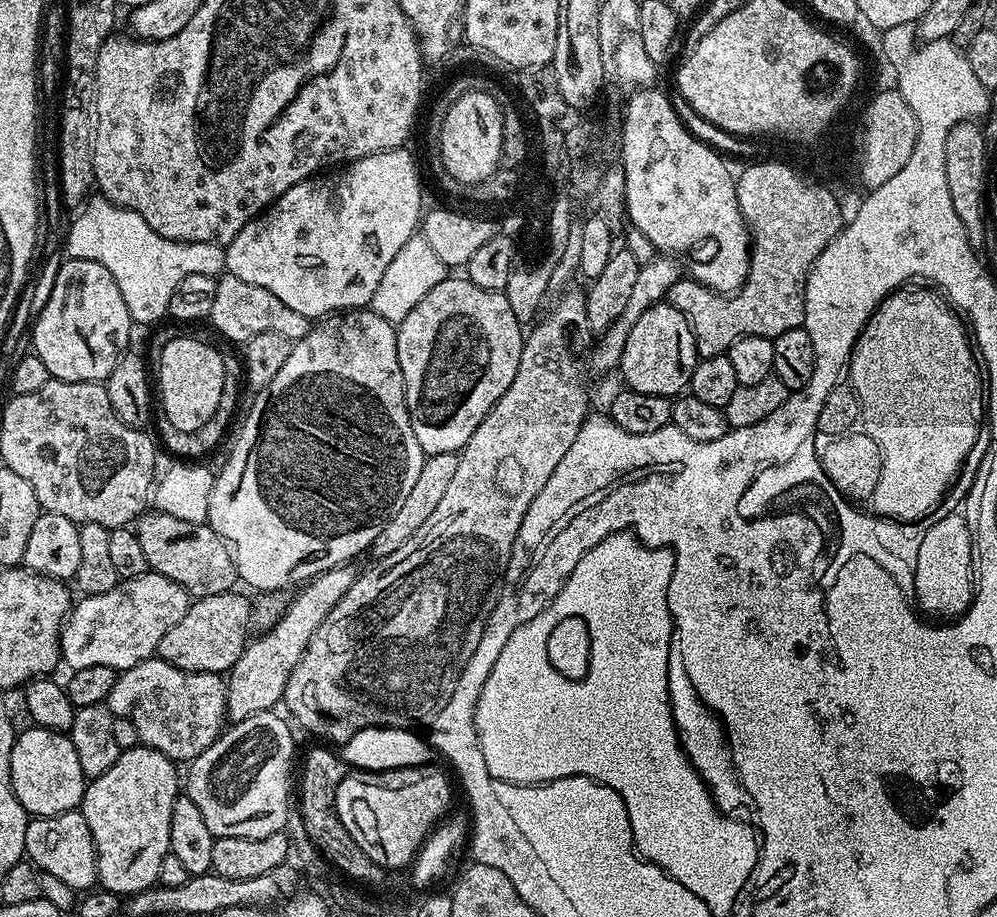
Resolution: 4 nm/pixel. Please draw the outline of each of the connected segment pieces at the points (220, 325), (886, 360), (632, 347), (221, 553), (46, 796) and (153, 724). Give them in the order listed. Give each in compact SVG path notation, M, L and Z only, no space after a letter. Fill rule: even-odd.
M231 274L221 275L216 280L213 308L210 323L228 340L247 342L254 334L277 332L290 341L298 341L304 337L310 327L309 317L298 314L298 310L290 310L282 298L274 298L270 290L262 290L262 286L254 286L250 282L242 282L242 278Z
M908 290L893 292L873 310L868 325L856 341L850 365L850 384L859 389L860 397L863 397L868 432L892 452L892 462L900 470L900 476L882 474L882 482L892 484L878 486L876 506L882 512L898 512L896 516L914 516L938 498L974 438L978 418L974 392L976 382L980 382L980 368L976 368L976 360L972 360L973 341L965 325L964 328L960 325L961 317L953 311L949 301L935 291L904 291Z
M656 302L633 319L618 372L624 375L631 391L672 398L691 385L697 359L696 340L688 319L673 304Z
M159 510L150 512L135 521L134 531L140 539L142 554L146 554L146 562L151 571L178 582L178 586L185 588L192 598L220 596L237 587L234 553L212 527L206 522L186 522Z
M28 726L23 729L17 735L16 741L14 742L12 753L10 754L10 774L12 775L12 795L18 798L18 802L24 808L24 811L28 813L29 817L32 818L60 818L63 812L68 812L72 807L79 805L84 799L84 790L86 787L86 779L82 772L81 763L78 762L78 752L75 749L74 742L68 734L62 732L54 732L50 729L44 729L37 726Z
M159 656L146 659L125 669L116 679L114 689L108 695L106 705L115 717L130 717L131 725L138 740L150 748L160 751L174 762L190 762L198 754L192 747L192 738L198 731L217 733L222 726L227 711L227 683L214 672L184 672Z

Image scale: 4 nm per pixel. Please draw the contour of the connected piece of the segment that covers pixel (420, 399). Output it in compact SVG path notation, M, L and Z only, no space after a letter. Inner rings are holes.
M445 278L442 282L438 282L438 286L434 286L434 290L430 290L430 294L426 294L426 298L422 298L422 302L418 302L418 306L414 306L414 310L410 310L410 314L406 314L404 321L396 328L398 362L402 366L406 406L410 414L410 422L414 426L414 438L418 438L425 457L437 456L443 452L459 453L463 449L477 426L488 417L492 407L502 398L502 394L509 390L510 384L514 380L514 374L518 373L519 359L522 358L526 335L525 329L518 322L518 318L514 318L514 310L510 310L510 304L508 299L504 297L503 292L482 290L482 286L478 286L473 280L467 278L452 279Z

